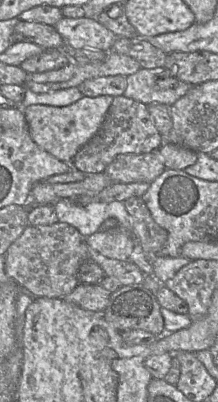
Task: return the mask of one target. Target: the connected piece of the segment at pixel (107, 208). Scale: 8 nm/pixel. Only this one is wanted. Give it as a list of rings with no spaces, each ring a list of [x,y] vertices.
[[[61,199],[53,205],[58,221],[73,226],[84,238],[97,232],[101,224],[110,218],[117,219],[118,226],[134,236],[131,217],[122,202],[93,202],[78,205],[74,199]]]

